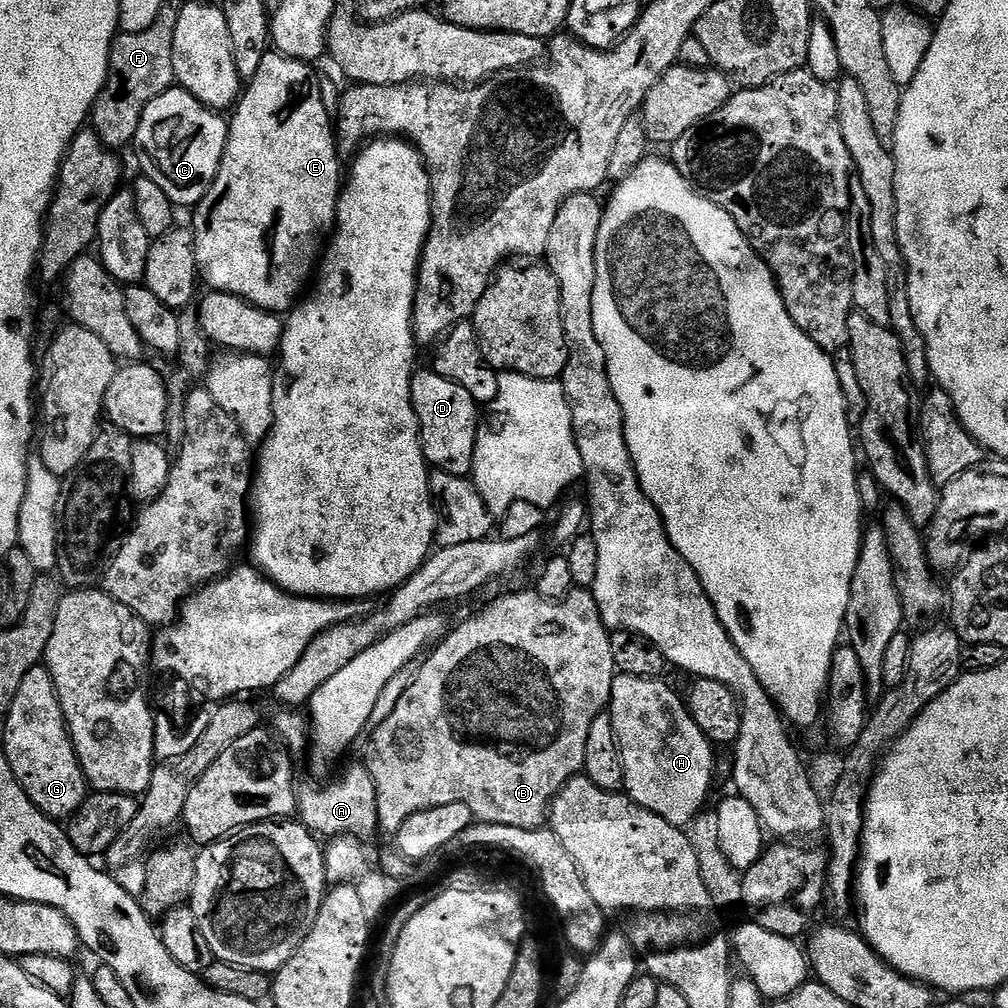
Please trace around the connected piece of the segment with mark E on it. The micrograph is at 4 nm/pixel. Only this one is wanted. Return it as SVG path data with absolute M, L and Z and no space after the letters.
M269 50L265 54L261 66L258 67L258 72L251 80L247 81L240 99L234 105L234 111L231 113L233 116L230 116L228 120L228 141L226 142L226 150L222 154L218 174L214 178L210 190L201 198L200 203L195 205L194 211L191 213L193 216L190 227L194 234L194 250L196 251L196 265L200 271L200 280L203 283L208 283L207 287L211 291L234 294L254 306L277 314L287 313L297 303L301 293L305 291L304 283L307 282L308 275L310 275L310 280L317 267L318 257L321 255L322 245L326 240L326 233L336 223L336 202L340 198L342 187L342 168L340 172L342 153L334 131L334 120L330 112L328 116L328 108L324 105L324 96L320 93L320 84L316 81L316 72L312 68L315 67L307 60L283 56L282 53L275 50Z

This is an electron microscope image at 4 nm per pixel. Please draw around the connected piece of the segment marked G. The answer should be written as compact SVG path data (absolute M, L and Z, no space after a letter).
M37 666L22 678L22 687L3 720L2 750L14 778L42 814L57 822L67 821L90 795L90 785L76 757L68 724L58 702L54 678L47 667Z

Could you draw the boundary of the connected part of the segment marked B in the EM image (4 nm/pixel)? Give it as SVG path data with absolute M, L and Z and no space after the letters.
M573 587L572 592L561 600L547 600L534 590L508 592L505 596L490 601L477 616L464 621L451 632L452 629L427 653L428 661L417 670L416 677L408 684L408 689L397 698L392 713L380 725L377 723L371 729L372 737L371 732L367 737L368 749L365 750L362 760L370 778L374 778L380 828L388 831L388 834L395 834L402 822L406 822L406 818L434 806L450 806L450 802L470 806L473 817L481 824L518 826L522 830L545 827L550 816L552 799L564 789L568 780L584 771L586 738L590 735L590 725L612 702L612 687L618 673L614 654L610 650L610 629L602 622L591 591Z

